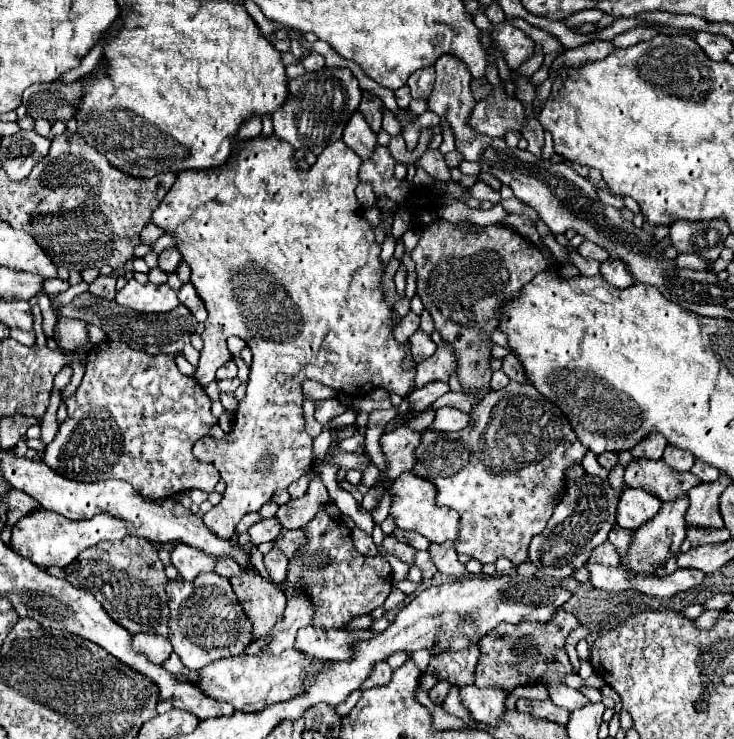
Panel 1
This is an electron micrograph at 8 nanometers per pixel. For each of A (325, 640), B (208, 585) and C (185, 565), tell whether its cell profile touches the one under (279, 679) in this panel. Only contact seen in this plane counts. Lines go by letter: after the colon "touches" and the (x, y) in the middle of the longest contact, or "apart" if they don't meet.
A: touches (307, 656)
B: touches (220, 658)
C: apart

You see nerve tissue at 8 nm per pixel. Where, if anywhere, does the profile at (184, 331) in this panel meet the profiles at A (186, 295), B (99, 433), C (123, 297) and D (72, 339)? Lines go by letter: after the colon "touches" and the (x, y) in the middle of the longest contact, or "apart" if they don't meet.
A: touches (190, 311)
B: touches (139, 349)
C: touches (143, 312)
D: touches (74, 317)

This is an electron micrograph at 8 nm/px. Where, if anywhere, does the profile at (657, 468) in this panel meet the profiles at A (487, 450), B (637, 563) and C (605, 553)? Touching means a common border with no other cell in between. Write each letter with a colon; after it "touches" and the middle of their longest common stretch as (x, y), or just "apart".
A: apart
B: touches (674, 500)
C: apart

